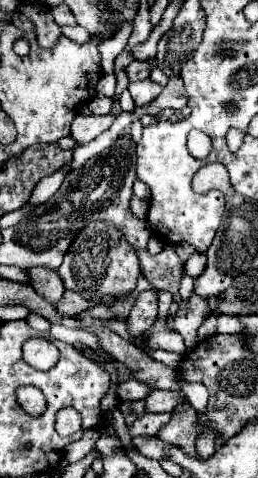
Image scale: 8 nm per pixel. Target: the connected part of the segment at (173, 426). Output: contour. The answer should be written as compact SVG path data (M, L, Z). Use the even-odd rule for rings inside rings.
M189 404L177 406L177 410L173 410L171 422L159 430L157 438L179 446L191 458L199 458L197 448L195 448L195 440L199 434L199 428L197 428L199 414L193 408L191 412L185 412L185 410L189 410Z

